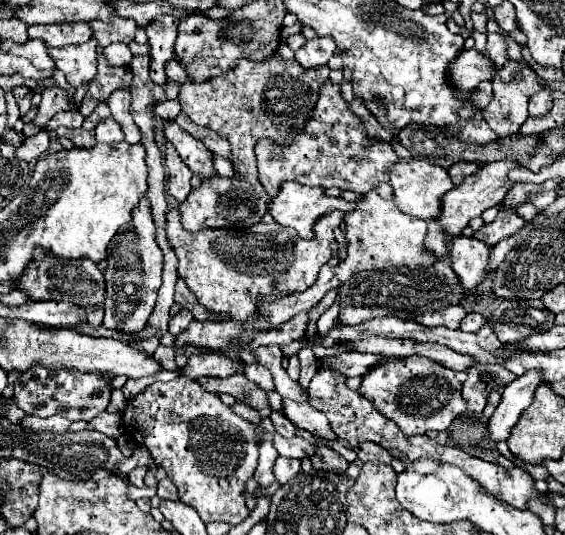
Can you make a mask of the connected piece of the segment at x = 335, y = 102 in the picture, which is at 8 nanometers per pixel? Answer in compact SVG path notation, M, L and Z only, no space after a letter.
M327 82L321 88L319 102L315 106L315 116L311 116L311 126L307 132L291 144L291 148L283 148L273 144L271 140L259 140L257 148L257 164L259 164L259 182L275 196L281 182L293 180L307 186L319 188L341 188L357 194L367 192L367 188L375 188L379 182L387 182L383 172L387 164L395 162L395 152L389 142L375 142L367 136L363 122L347 110L347 104L341 98L341 88Z

